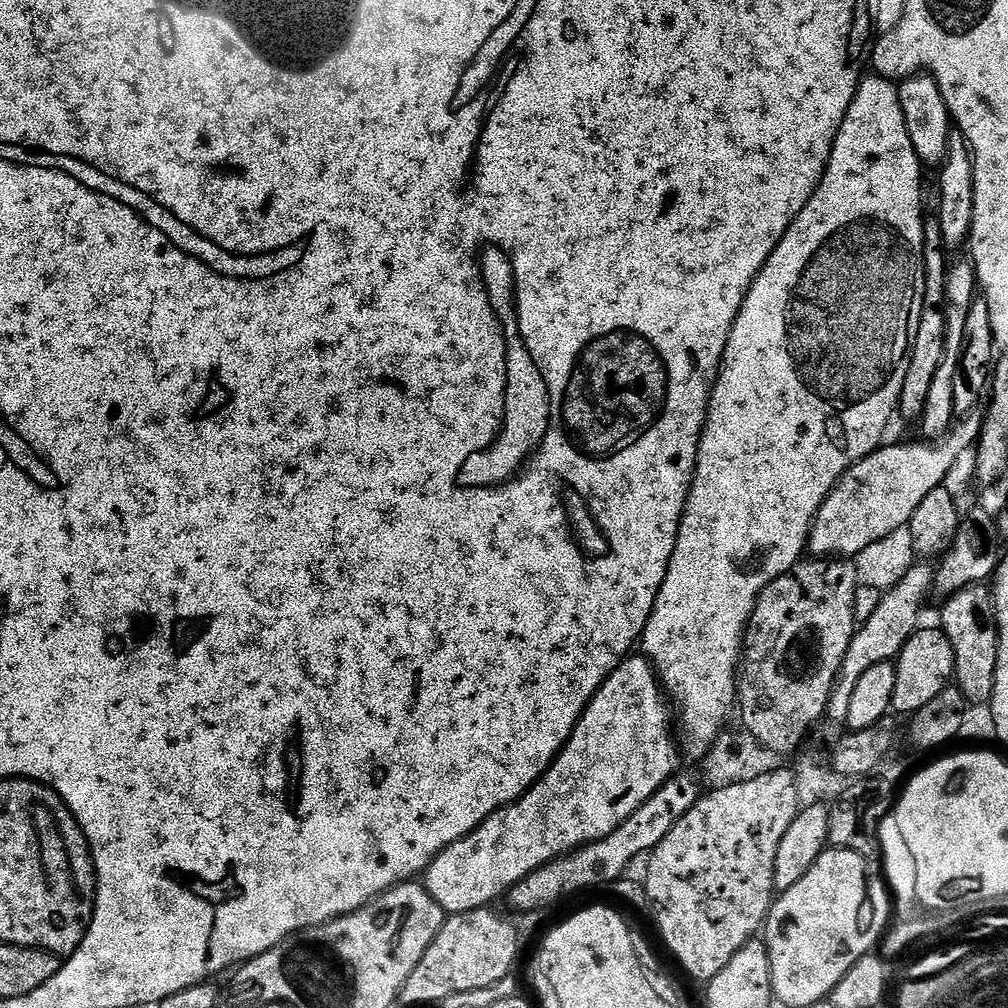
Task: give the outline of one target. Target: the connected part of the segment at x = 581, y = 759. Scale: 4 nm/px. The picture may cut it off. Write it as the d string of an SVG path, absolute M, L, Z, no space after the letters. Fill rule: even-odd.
M632 654L621 660L620 665L605 678L602 687L592 695L592 700L588 703L588 709L582 713L580 721L576 723L576 729L572 731L572 737L564 743L564 748L556 756L556 759L553 760L543 777L537 780L516 803L507 804L506 807L499 808L494 814L490 814L479 824L469 836L465 836L463 840L454 842L450 847L442 849L442 851L432 859L428 871L423 873L422 883L424 887L427 888L428 893L434 898L434 902L438 902L438 906L442 906L445 913L448 914L469 912L470 910L478 910L479 908L495 905L497 903L495 900L498 899L499 896L501 899L516 883L522 879L526 879L532 871L538 870L552 860L564 857L578 848L583 848L586 844L594 844L597 840L614 834L614 830L618 830L618 826L622 826L622 822L626 822L626 818L630 818L630 814L634 814L634 810L638 810L638 806L645 804L645 802L647 802L677 771L676 740L672 737L672 722L674 726L674 720L673 717L672 720L668 717L668 708L670 712L670 704L666 699L665 689L662 687L657 677L656 669L648 663L647 659L645 659L643 655Z

